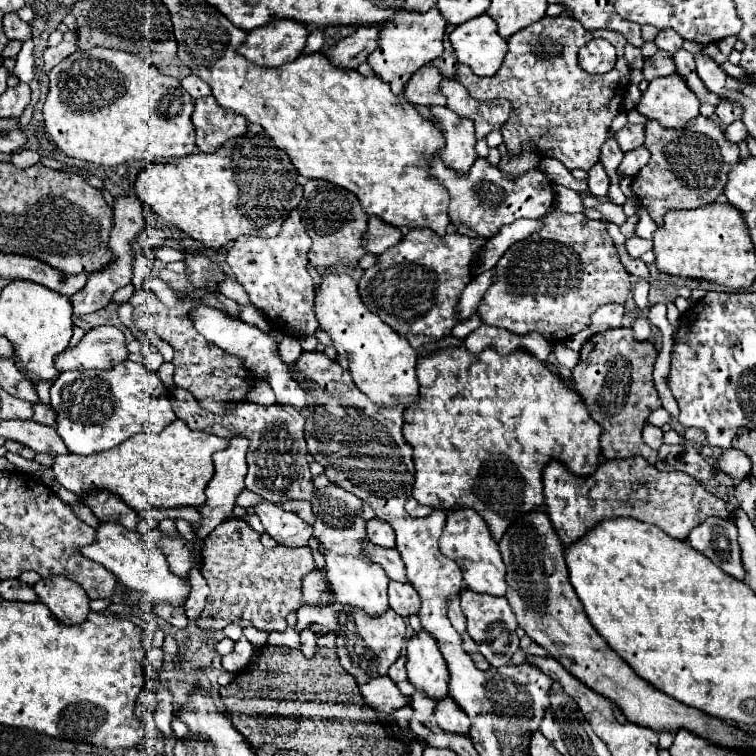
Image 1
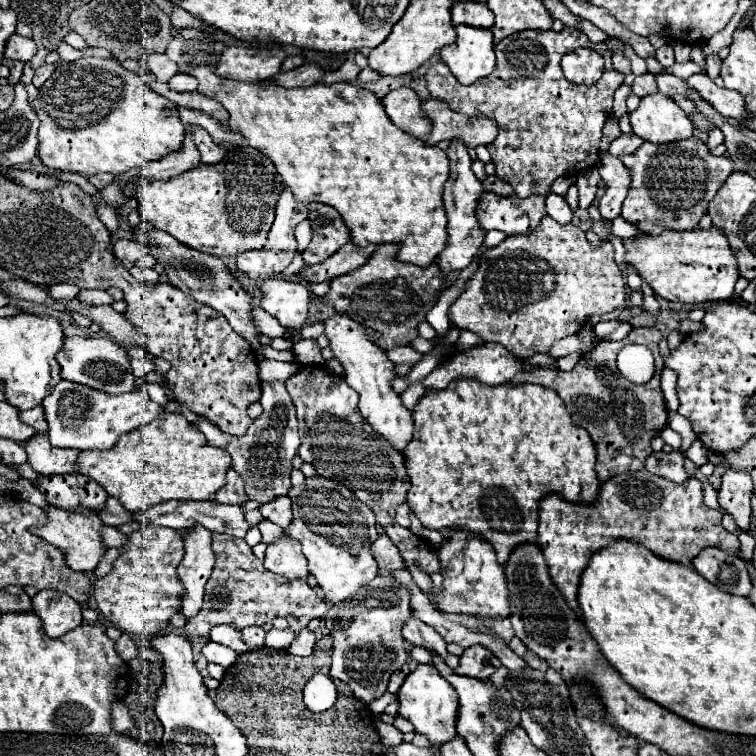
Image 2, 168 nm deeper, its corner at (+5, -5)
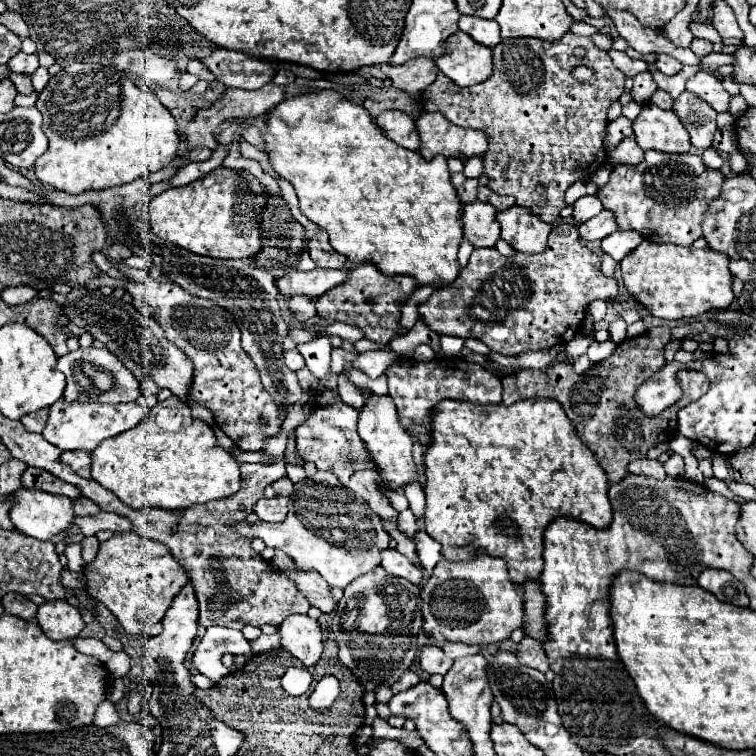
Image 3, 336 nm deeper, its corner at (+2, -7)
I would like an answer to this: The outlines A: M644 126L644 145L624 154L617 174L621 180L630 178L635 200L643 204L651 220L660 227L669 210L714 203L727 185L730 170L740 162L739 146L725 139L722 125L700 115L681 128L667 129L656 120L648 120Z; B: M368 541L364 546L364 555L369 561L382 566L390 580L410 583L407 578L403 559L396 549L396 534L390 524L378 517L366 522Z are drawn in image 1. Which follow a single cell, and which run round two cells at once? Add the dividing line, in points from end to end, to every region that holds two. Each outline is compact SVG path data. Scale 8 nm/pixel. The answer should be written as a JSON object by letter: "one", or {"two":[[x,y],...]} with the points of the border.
{"A":{"two":[[644,145],[649,152],[648,160],[630,179]]},"B":{"two":[[368,541],[380,547],[395,548]]}}

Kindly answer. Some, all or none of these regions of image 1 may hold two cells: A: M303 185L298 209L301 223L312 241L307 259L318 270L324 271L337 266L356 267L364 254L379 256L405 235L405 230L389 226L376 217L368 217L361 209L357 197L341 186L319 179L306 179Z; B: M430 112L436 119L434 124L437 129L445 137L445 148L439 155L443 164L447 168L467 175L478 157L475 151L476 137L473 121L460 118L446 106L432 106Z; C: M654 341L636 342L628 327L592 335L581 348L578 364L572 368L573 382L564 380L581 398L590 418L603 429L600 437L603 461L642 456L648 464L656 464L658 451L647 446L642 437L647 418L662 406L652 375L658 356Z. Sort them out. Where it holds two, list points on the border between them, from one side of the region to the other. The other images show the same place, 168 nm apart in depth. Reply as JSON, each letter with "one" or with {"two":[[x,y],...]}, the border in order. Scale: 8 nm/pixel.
{"A":{"two":[[368,217],[365,230],[361,234],[363,250],[366,253]]},"B":"one","C":"one"}

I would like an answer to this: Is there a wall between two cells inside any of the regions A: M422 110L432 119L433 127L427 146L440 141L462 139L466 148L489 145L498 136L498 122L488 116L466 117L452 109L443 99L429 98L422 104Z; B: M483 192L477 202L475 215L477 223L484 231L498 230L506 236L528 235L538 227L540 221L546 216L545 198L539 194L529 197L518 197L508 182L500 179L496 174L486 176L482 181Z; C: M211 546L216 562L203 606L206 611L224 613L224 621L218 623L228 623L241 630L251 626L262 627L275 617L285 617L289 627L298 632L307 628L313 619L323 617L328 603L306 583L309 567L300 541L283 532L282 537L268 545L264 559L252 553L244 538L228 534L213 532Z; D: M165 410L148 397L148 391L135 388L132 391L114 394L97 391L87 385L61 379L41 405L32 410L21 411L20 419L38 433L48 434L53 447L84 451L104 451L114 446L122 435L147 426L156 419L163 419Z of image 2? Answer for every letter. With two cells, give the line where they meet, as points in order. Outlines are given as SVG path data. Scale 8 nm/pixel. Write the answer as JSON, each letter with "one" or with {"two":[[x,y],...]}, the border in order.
{"A":"one","B":{"two":[[483,190],[492,190],[503,196],[515,194]]},"C":{"two":[[263,559],[263,565],[270,570],[283,574],[288,579],[302,578],[305,580]]},"D":{"two":[[41,405],[44,411],[47,433]]}}

